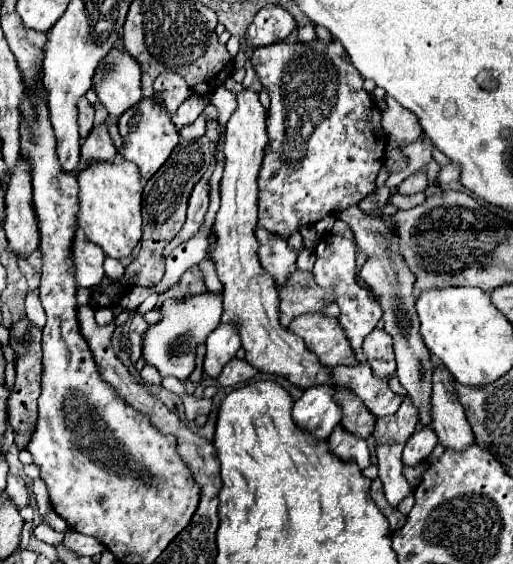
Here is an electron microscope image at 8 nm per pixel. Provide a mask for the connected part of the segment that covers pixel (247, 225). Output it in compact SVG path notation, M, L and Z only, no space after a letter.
M242 89L236 95L238 107L232 113L228 125L226 125L226 145L224 145L224 155L226 155L226 167L224 167L224 177L220 183L220 209L216 213L216 221L214 221L214 235L218 237L216 249L212 251L212 261L216 265L216 273L218 279L224 285L224 319L222 323L232 323L232 319L240 319L240 333L242 333L242 347L246 349L246 361L256 367L258 371L266 371L266 373L276 373L276 375L284 375L288 377L294 385L298 385L300 389L304 387L312 387L316 383L332 383L328 371L322 369L320 361L316 359L316 355L312 355L306 347L304 341L294 335L292 331L288 331L286 327L280 325L280 297L278 297L278 289L272 283L272 275L268 275L258 259L256 259L256 237L254 237L254 229L256 229L256 199L258 199L258 171L262 165L262 157L264 157L264 147L268 143L268 135L266 135L266 109L260 103L260 97L254 89Z

